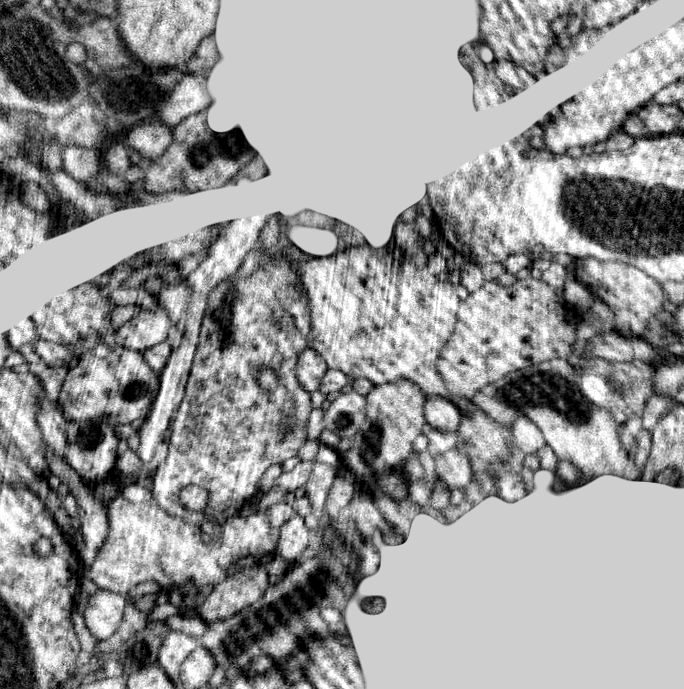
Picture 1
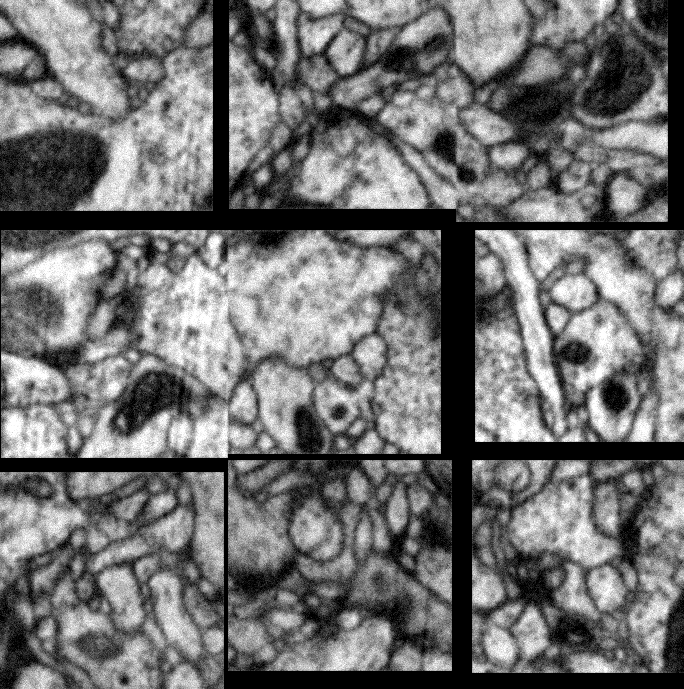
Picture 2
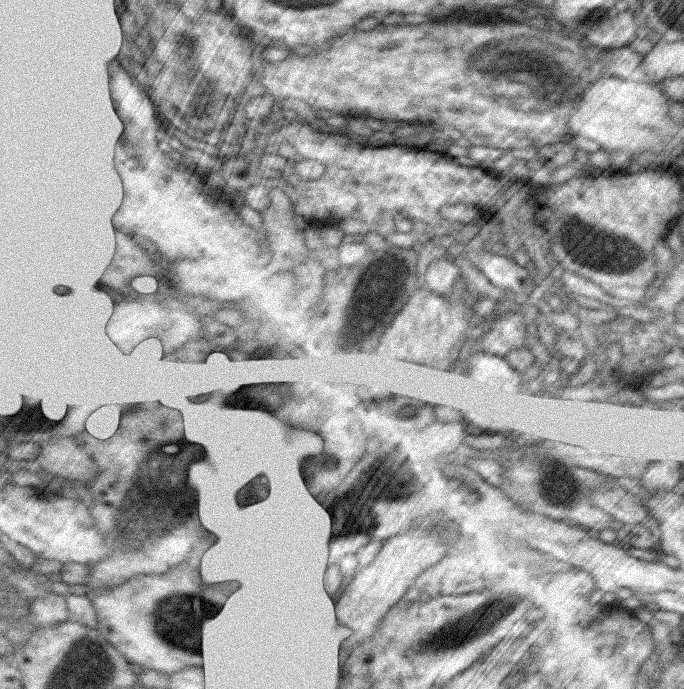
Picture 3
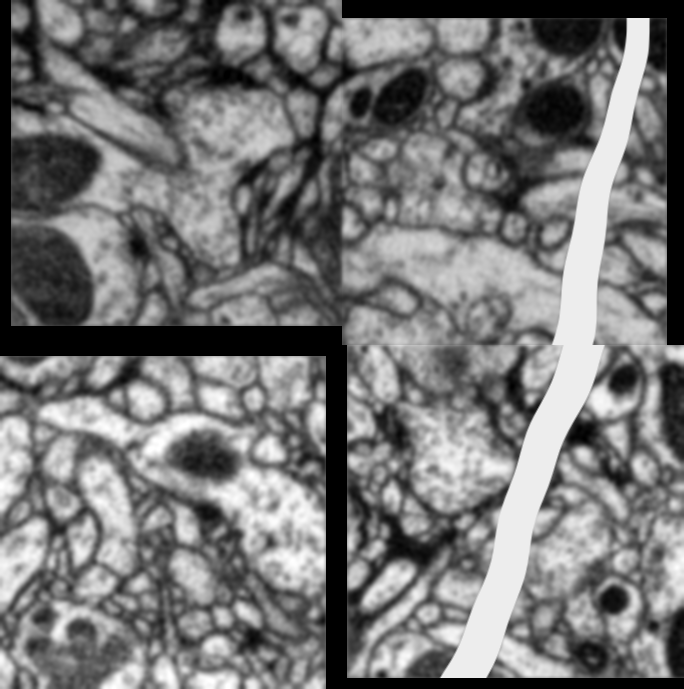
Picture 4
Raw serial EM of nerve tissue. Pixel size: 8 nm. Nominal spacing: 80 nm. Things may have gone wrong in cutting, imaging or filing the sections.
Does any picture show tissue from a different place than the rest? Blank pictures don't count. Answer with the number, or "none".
3

